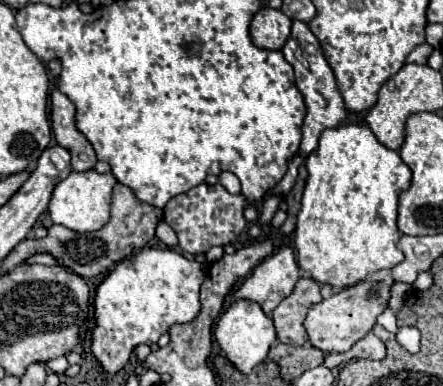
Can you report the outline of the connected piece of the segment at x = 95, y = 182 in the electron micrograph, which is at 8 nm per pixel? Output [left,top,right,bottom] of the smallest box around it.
[49,170,117,232]

